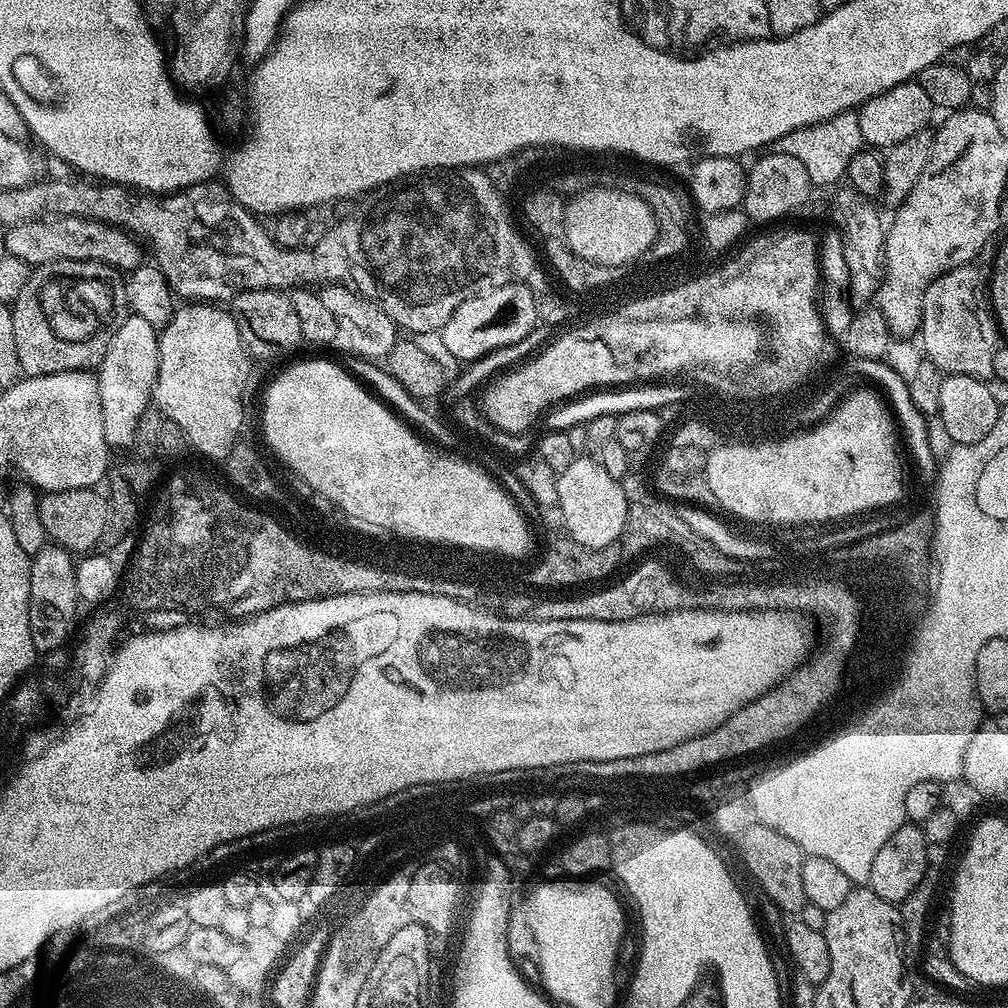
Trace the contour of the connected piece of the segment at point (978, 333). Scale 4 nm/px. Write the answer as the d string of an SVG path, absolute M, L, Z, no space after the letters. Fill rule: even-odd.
M974 269L952 272L952 275L945 276L944 279L932 280L924 291L924 313L920 319L918 336L919 339L924 339L927 359L932 360L934 366L938 366L945 374L951 374L955 368L976 368L976 362L980 362L980 356L984 356L986 350L974 350L970 346L986 348L991 344L992 335L998 332L998 325L989 309L989 301L970 300L970 290L972 294L978 293L978 290L986 290L986 280L983 278L985 277Z

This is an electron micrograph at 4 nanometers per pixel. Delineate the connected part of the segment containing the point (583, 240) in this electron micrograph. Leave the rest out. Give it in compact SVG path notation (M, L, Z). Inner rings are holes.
M598 192L596 200L586 200L586 204L572 212L574 230L572 245L581 255L595 258L604 264L635 265L639 256L643 257L656 240L655 215L648 205L637 200L614 198L612 192Z

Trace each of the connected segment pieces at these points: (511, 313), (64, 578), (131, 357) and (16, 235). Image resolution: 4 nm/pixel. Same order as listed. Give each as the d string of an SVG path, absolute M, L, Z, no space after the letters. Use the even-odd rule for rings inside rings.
M524 282L507 284L462 302L439 331L451 354L461 362L480 360L486 354L517 344L529 336L537 327L538 317L537 308L533 305L537 293L528 286Z
M45 546L31 557L30 566L30 602L32 610L32 636L40 649L54 646L63 649L68 635L72 632L72 623L76 620L76 602L78 603L77 565L72 565L73 553L59 546Z
M129 314L124 319L108 344L106 354L98 365L96 381L104 411L104 439L109 445L131 445L135 441L138 418L142 418L142 414L153 403L152 388L158 374L159 349L158 329L150 326L146 318L135 314Z
M73 216L51 217L17 224L9 227L7 232L8 237L4 240L5 246L8 247L5 248L7 255L22 258L22 262L26 262L29 266L53 264L58 260L94 261L129 272L144 258L141 245L129 233L99 220Z

